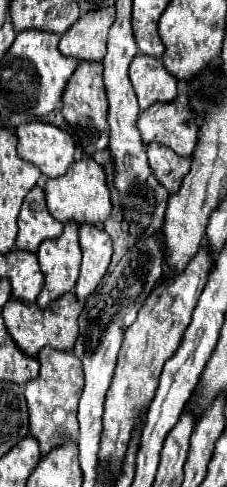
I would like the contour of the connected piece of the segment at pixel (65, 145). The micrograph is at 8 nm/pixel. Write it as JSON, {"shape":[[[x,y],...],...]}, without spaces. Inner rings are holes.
{"shape":[[[20,124],[16,128],[16,136],[20,158],[38,166],[48,178],[58,178],[66,174],[68,166],[74,162],[76,146],[72,136],[52,124]]]}

